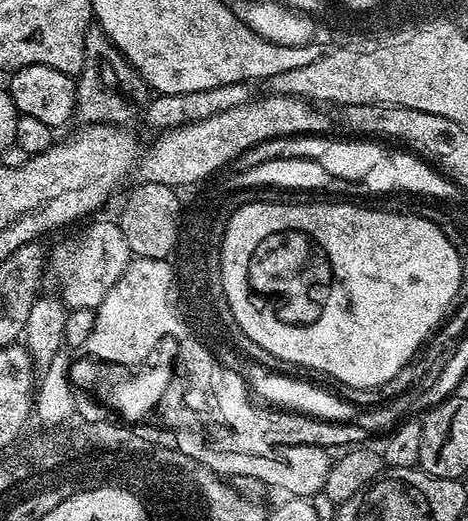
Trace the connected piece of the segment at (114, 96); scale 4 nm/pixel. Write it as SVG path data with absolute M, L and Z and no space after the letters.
M95 21L90 23L83 37L83 69L76 76L77 106L76 118L82 124L112 123L114 125L128 124L137 103L144 104L147 99L147 84L139 72L125 59L125 55L105 35L105 31Z

